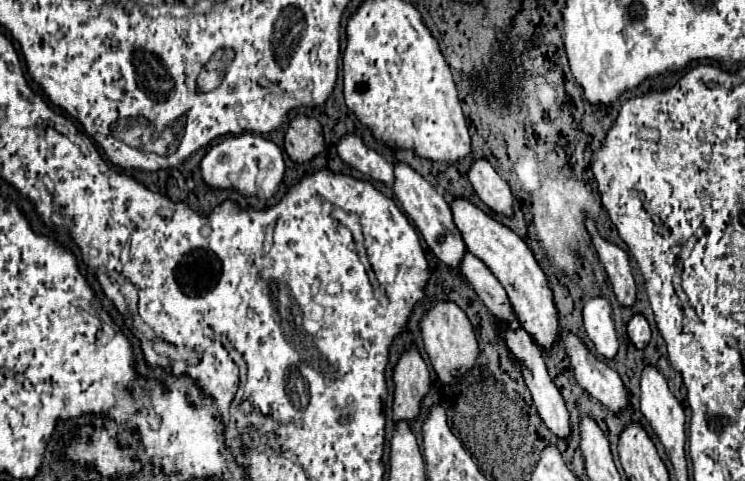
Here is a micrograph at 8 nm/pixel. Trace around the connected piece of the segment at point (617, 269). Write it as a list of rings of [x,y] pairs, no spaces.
[[[591,218],[585,220],[585,228],[591,234],[591,242],[597,250],[597,256],[599,256],[605,272],[607,272],[607,278],[613,286],[617,300],[623,306],[633,306],[635,304],[635,280],[633,280],[633,274],[631,274],[627,254],[619,246],[601,238],[597,228],[595,228],[595,222]]]

